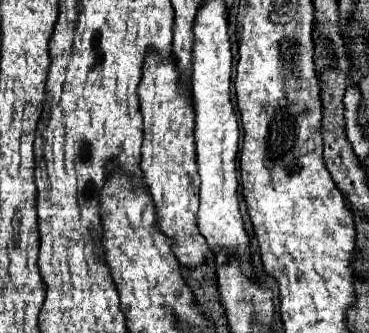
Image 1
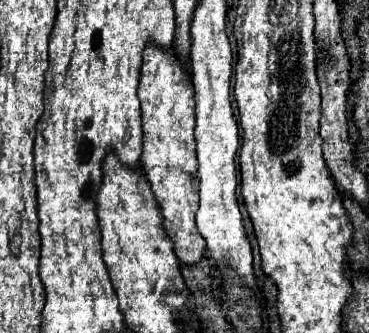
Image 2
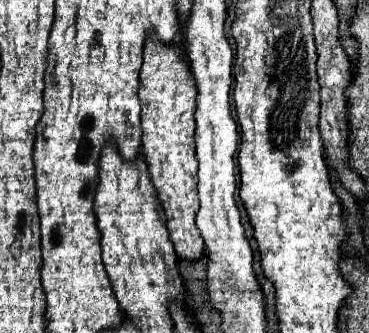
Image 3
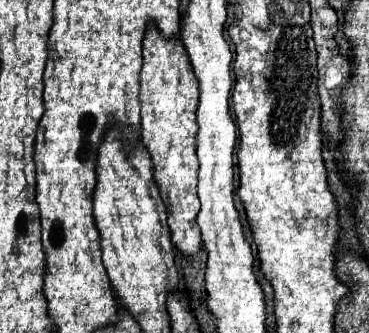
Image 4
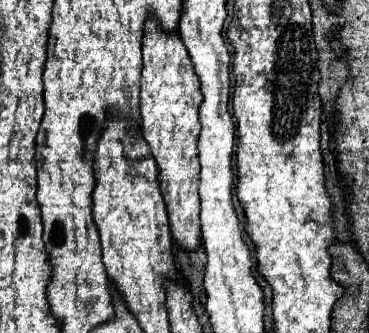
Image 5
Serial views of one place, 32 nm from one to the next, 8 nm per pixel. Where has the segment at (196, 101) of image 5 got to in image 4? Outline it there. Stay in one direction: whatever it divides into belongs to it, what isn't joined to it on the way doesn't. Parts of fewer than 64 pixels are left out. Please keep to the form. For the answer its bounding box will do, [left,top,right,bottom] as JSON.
[140,26,202,256]

